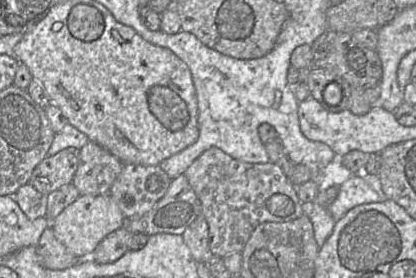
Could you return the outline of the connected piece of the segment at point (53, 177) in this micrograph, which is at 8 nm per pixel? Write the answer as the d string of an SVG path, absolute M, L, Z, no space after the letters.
M65 148L52 156L46 156L33 170L29 184L48 195L72 182L80 161L80 151Z

